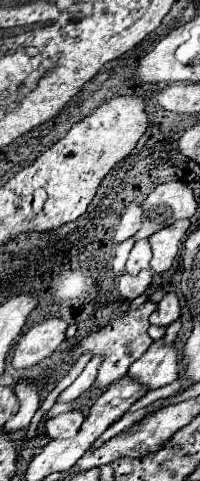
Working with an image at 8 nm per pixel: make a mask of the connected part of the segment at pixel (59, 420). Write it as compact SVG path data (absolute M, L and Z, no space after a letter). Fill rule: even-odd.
M81 411L61 413L61 415L57 415L57 417L47 421L45 433L51 439L69 439L69 437L75 437L79 433L79 427L81 427L83 419L85 419L85 415Z

